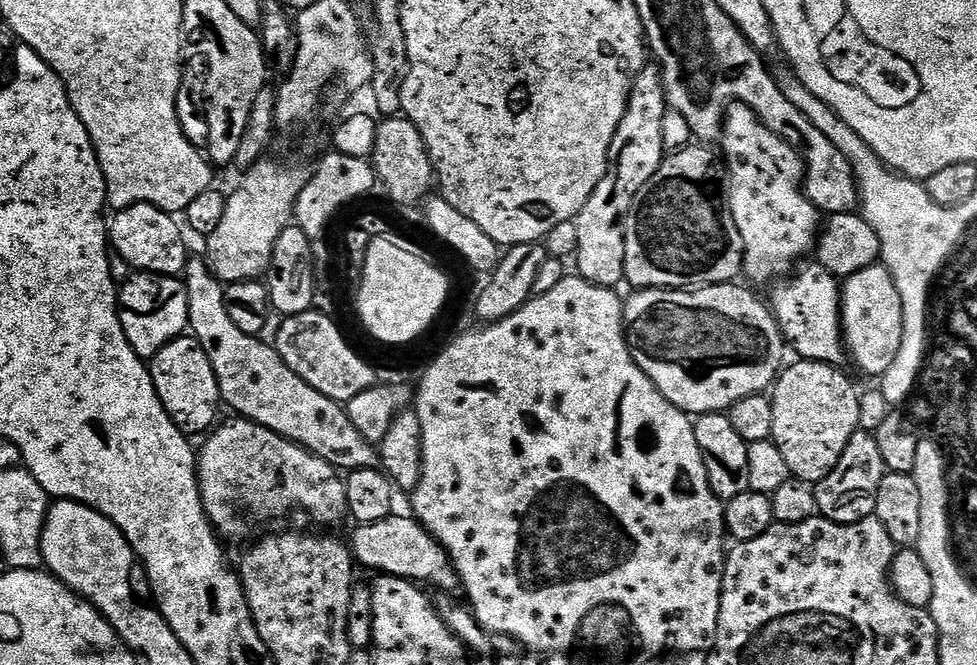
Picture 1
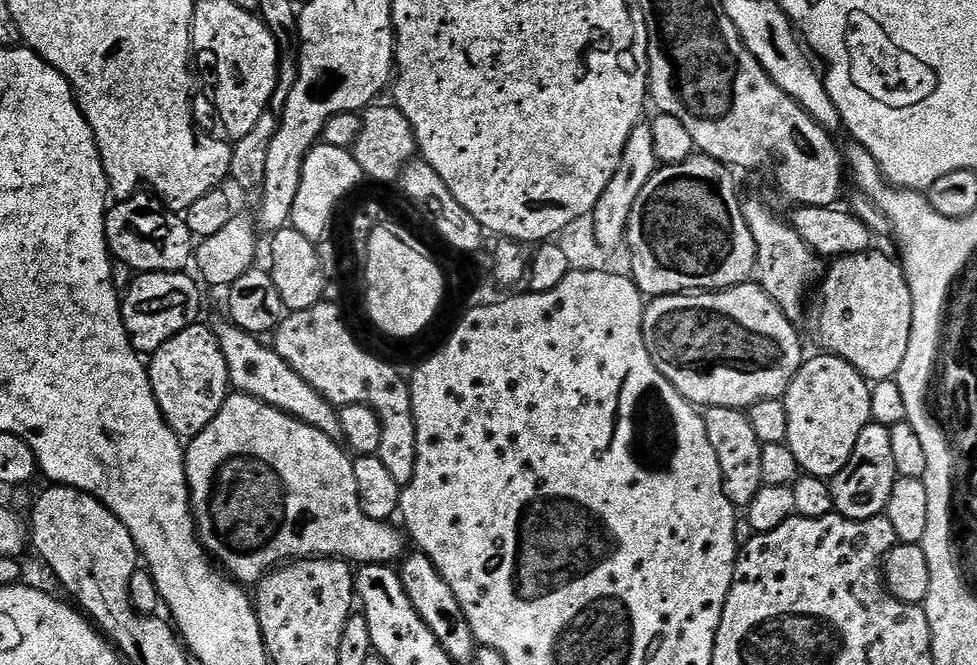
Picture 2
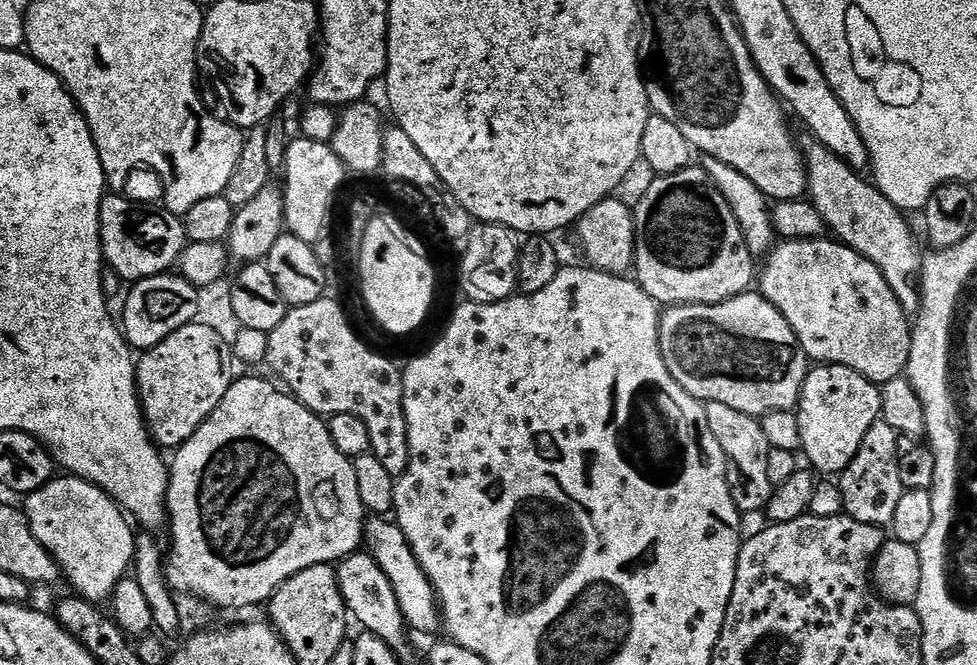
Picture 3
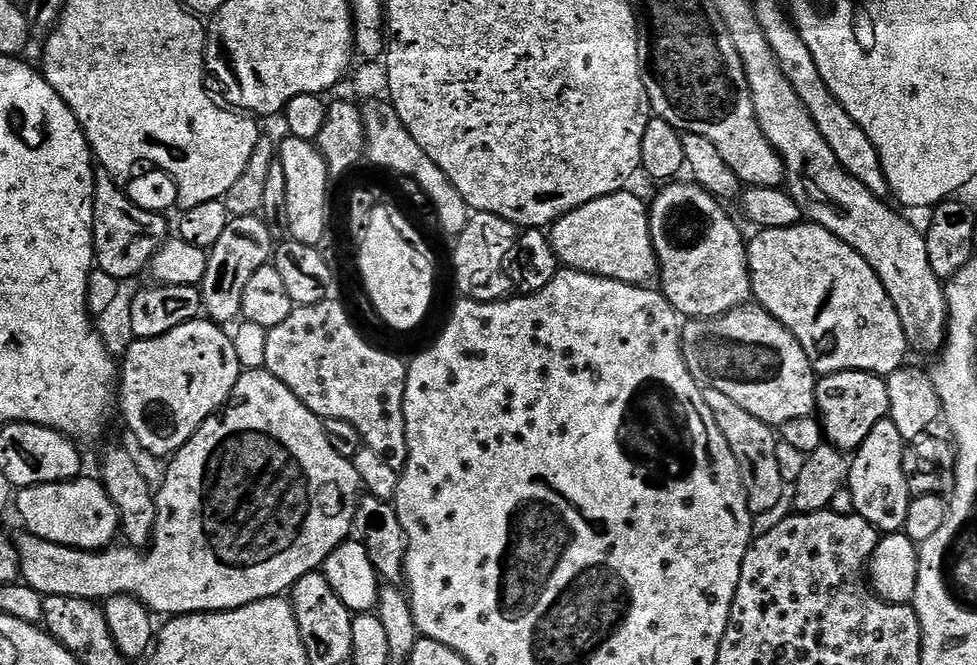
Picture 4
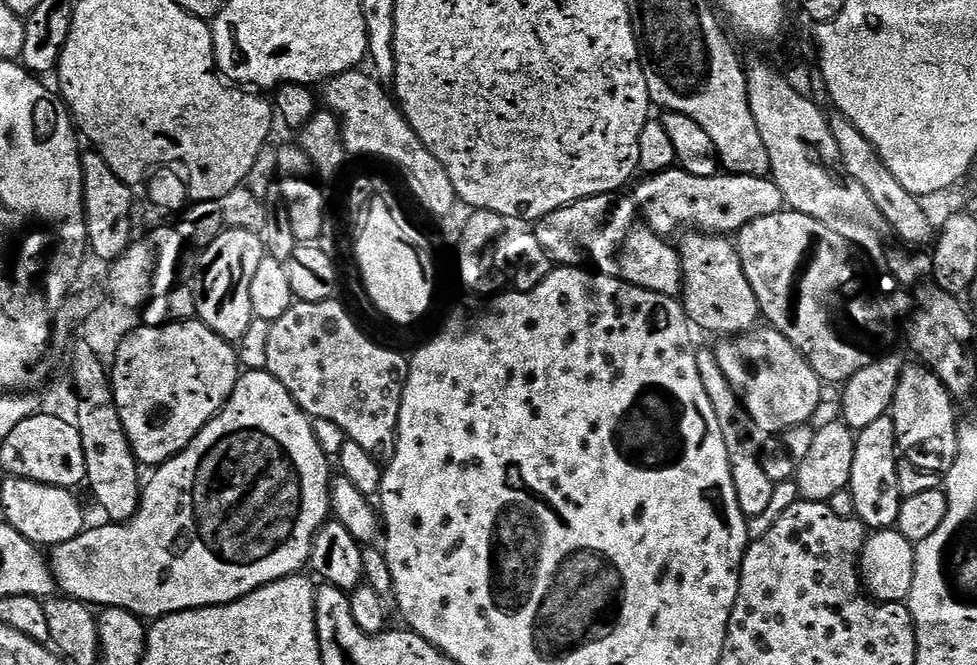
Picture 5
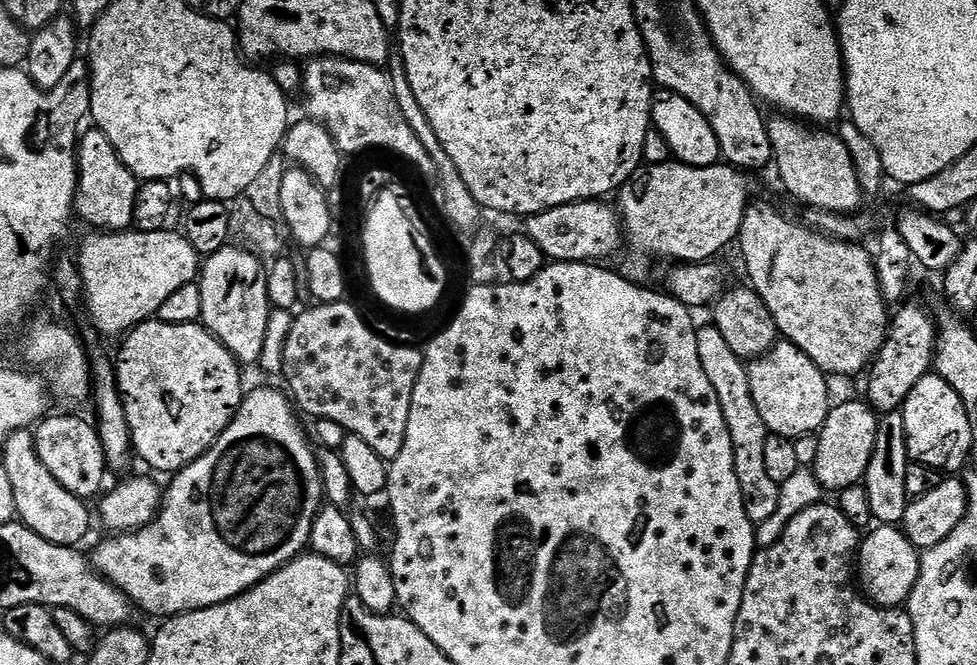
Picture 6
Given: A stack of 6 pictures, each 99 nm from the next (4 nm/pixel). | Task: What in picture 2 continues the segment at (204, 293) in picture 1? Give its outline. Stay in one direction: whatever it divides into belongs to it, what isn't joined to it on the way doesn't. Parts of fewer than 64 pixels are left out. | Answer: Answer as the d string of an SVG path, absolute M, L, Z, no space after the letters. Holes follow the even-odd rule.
M225 322L215 329L222 354L226 358L229 385L241 396L253 396L318 429L322 434L333 438L340 436L340 418L337 409L325 400L318 390L314 390L298 375L279 354L275 347L263 344L263 339L249 332L244 332L231 322Z

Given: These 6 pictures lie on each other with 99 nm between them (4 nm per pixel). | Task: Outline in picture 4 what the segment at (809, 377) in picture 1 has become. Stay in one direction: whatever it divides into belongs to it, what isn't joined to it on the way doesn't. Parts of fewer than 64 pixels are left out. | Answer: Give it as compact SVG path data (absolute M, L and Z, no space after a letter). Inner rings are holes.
M835 372L820 376L816 382L816 412L822 425L822 436L833 448L855 453L866 442L866 434L889 415L887 379L873 372Z

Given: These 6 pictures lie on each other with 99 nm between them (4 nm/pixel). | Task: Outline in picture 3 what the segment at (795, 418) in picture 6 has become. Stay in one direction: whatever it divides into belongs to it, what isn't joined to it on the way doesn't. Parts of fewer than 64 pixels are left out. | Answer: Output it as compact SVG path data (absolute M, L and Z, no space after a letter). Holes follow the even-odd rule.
M756 290L743 292L741 296L735 296L717 304L674 304L665 307L660 318L660 353L666 362L666 368L670 370L670 374L674 374L674 382L678 382L678 386L682 386L686 394L701 402L723 402L733 410L742 410L742 414L750 414L757 418L763 418L768 412L793 411L800 403L802 386L810 371L808 356L802 350L790 322L786 322L784 315Z

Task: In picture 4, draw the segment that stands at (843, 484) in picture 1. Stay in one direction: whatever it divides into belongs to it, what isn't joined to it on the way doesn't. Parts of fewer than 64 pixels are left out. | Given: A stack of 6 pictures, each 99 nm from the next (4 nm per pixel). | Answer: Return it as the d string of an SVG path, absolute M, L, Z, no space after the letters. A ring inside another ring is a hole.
M885 418L866 434L866 442L856 449L848 466L848 491L854 500L853 513L876 527L881 534L901 531L906 522L906 510L914 497L906 486L906 474L902 474L902 458L906 451L906 441L898 432L894 422Z

